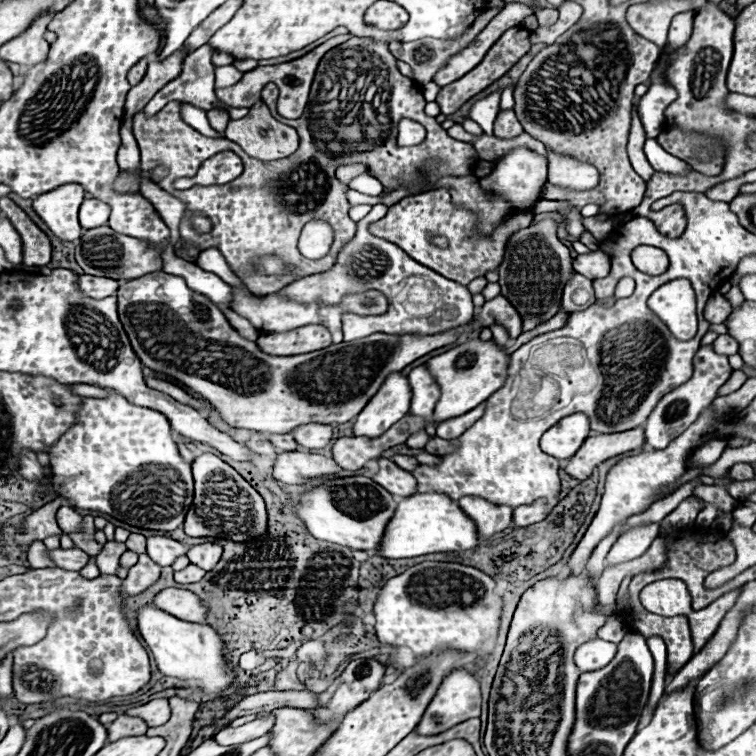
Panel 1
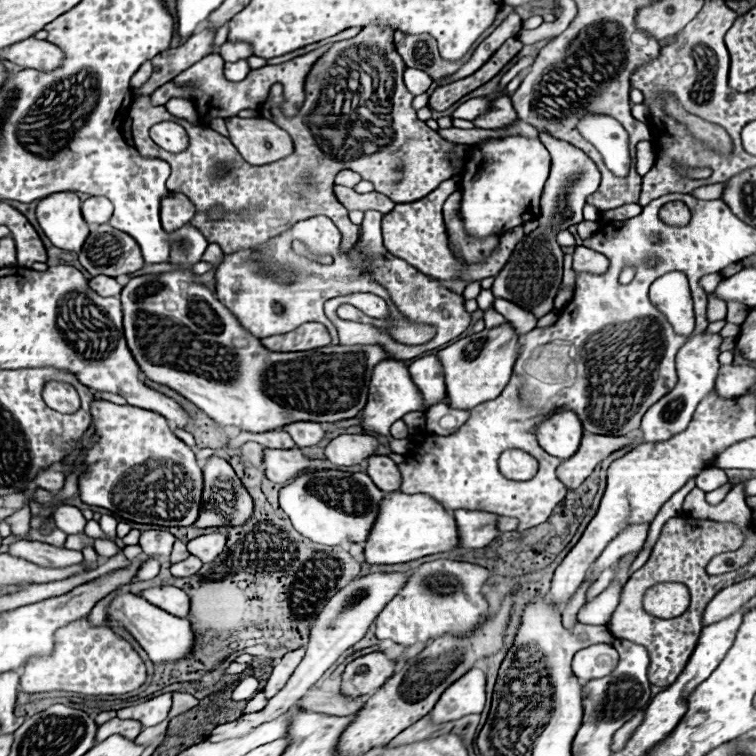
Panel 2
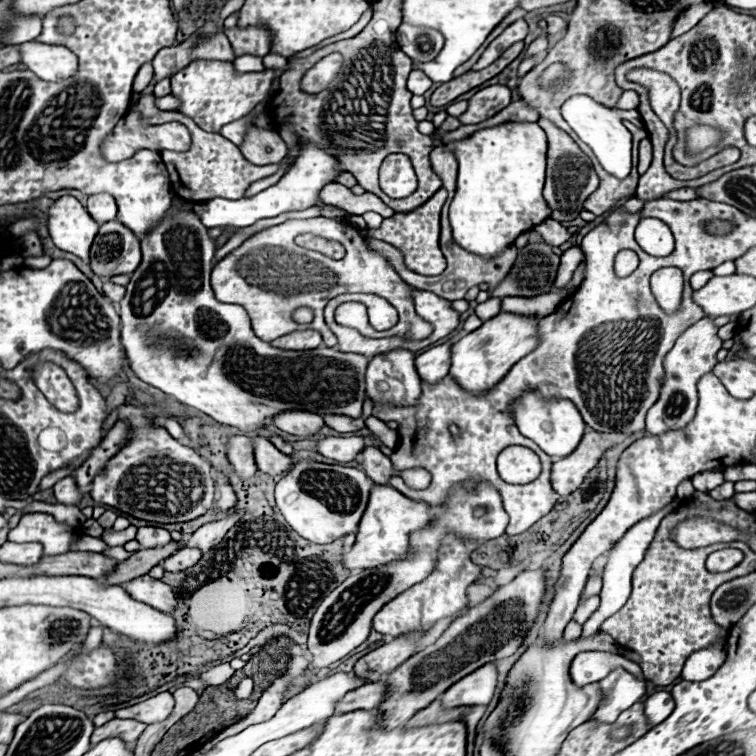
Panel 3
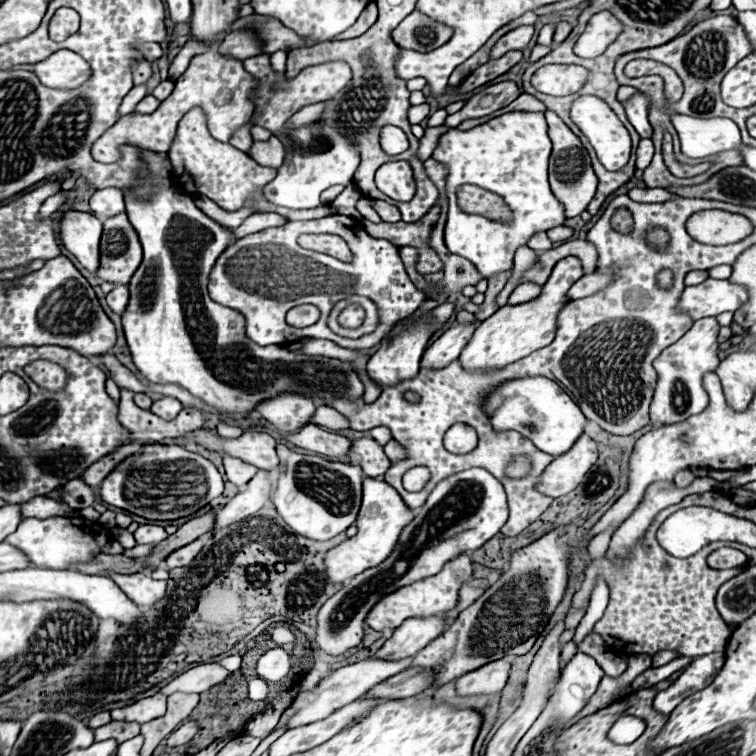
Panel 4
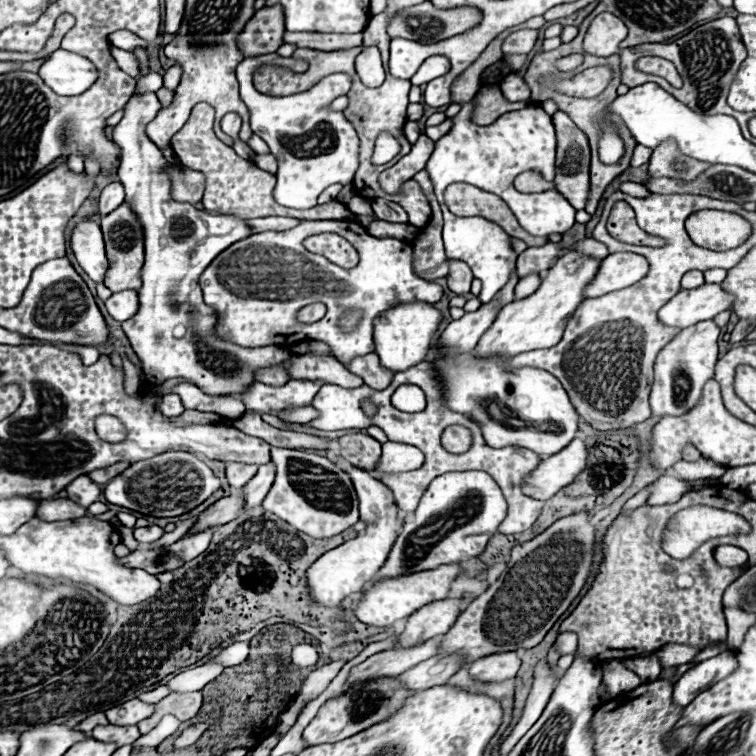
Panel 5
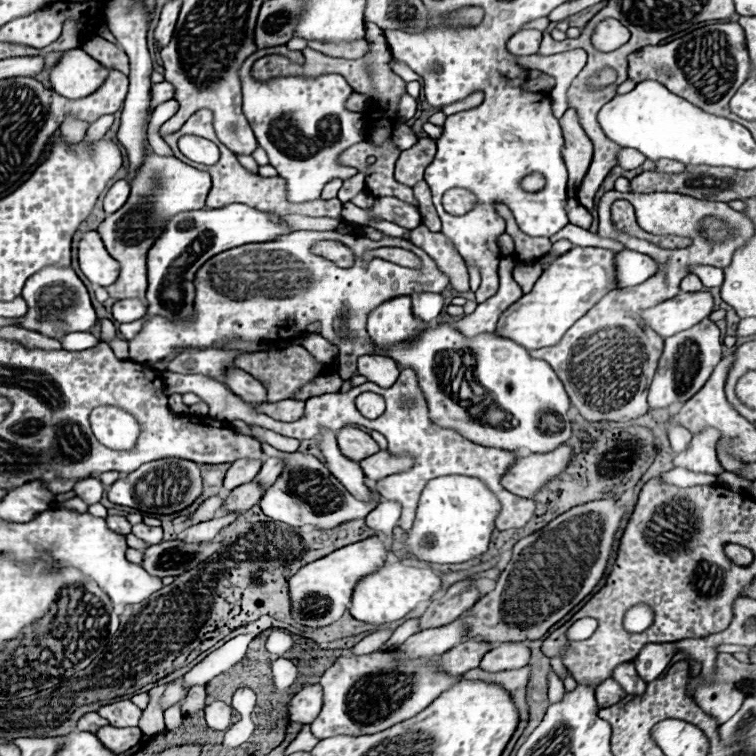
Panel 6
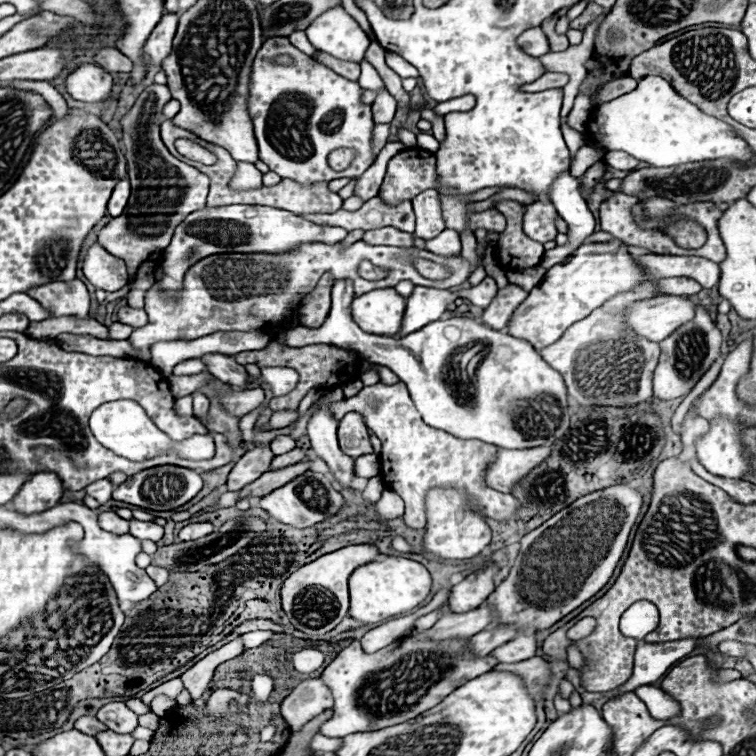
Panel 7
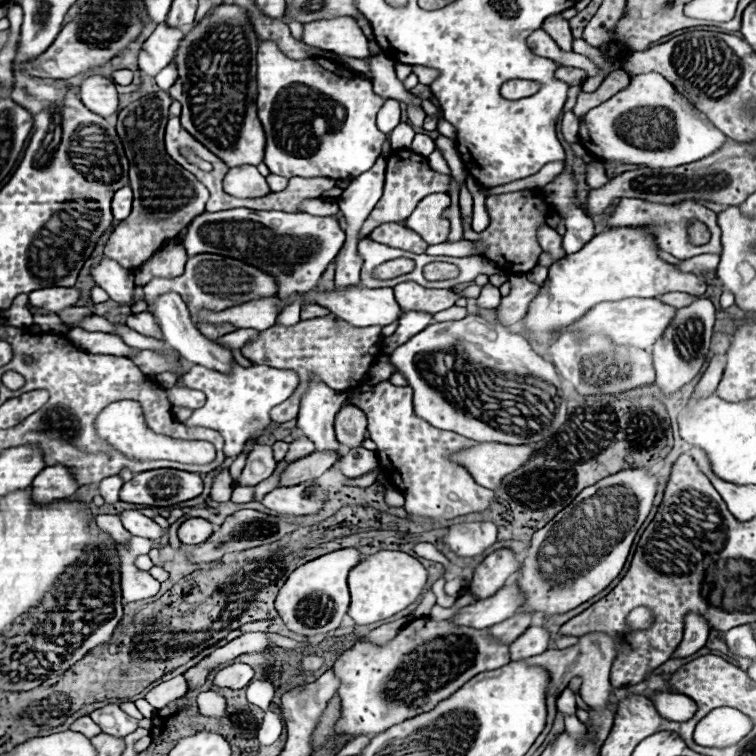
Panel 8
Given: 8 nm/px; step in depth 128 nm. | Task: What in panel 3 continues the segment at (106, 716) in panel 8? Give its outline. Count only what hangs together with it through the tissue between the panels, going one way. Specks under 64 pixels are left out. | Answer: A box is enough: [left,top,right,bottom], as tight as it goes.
[116,692,174,724]

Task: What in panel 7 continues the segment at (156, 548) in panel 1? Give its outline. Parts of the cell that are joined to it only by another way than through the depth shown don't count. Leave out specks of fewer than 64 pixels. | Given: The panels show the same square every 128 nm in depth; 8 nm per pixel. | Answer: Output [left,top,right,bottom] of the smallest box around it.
[130,518,164,542]

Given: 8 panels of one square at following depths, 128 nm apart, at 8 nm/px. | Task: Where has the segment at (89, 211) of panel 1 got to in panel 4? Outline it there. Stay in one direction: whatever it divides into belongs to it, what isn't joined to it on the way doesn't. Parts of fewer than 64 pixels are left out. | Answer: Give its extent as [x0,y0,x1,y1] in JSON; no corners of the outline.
[90,188,124,220]

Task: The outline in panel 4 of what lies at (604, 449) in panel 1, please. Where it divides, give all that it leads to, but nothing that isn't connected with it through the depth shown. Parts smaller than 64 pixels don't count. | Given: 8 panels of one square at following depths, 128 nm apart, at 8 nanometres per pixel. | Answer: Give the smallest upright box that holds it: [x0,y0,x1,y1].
[536,434,598,498]

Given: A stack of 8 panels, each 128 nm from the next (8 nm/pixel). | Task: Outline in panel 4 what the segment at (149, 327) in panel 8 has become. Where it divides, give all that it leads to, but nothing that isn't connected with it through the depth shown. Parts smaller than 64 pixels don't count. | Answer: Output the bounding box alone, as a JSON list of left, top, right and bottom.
[106,286,130,314]

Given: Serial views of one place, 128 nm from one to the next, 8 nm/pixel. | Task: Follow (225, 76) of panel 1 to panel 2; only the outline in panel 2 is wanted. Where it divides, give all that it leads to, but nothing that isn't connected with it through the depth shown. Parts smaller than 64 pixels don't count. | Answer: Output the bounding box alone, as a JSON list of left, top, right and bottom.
[224,60,250,82]

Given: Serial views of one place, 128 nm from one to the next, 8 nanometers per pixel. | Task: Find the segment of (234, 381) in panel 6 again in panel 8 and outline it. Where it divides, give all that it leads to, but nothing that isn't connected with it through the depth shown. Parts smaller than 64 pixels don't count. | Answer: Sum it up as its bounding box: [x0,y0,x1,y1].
[152,292,234,372]

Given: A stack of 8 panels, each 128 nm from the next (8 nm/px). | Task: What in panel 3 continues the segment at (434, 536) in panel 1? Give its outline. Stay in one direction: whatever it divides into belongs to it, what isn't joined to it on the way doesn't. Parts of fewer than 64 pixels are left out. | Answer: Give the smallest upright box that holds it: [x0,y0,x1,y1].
[340,484,430,572]

